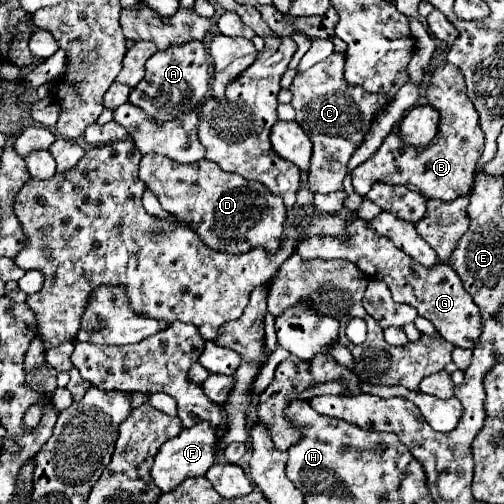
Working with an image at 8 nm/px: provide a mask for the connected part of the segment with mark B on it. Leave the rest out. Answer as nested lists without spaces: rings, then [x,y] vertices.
[[[454,65],[436,67],[430,77],[426,97],[428,103],[440,111],[440,127],[432,143],[424,149],[412,149],[400,141],[398,129],[388,133],[380,149],[352,171],[352,185],[358,195],[366,195],[378,181],[388,185],[404,185],[418,191],[426,199],[440,201],[454,201],[460,195],[472,193],[474,167],[484,149],[484,133],[478,125],[478,113],[466,95],[462,73]]]

